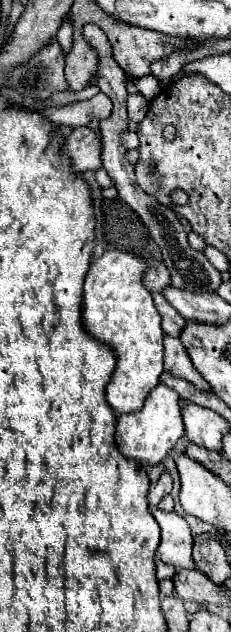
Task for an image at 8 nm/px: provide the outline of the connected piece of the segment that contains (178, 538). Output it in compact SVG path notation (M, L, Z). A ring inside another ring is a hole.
M160 508L152 510L158 526L162 528L160 546L156 558L176 568L194 568L192 564L192 534L186 520L176 512L164 512Z

